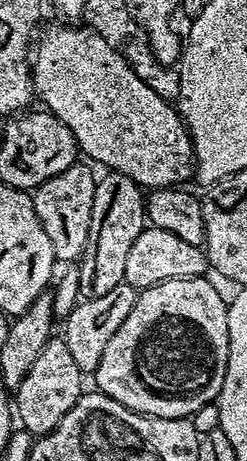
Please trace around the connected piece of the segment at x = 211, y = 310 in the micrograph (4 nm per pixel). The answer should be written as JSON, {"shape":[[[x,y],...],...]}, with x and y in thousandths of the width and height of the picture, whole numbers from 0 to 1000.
{"shape":[[[713,603],[559,636],[530,685],[482,703],[482,720],[449,729],[417,781],[401,781],[385,820],[405,852],[607,907],[765,907],[806,885],[874,874],[919,807],[927,668],[915,649],[895,649],[891,633],[838,605]]]}

